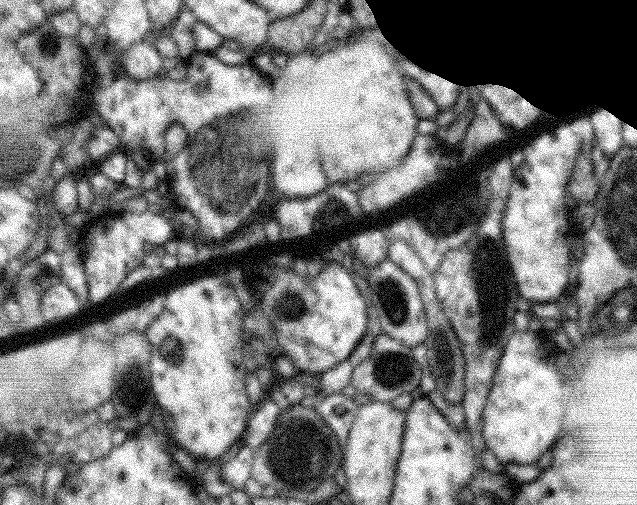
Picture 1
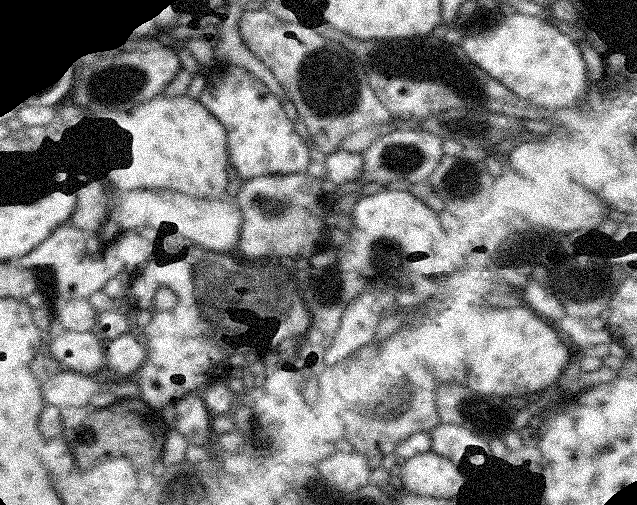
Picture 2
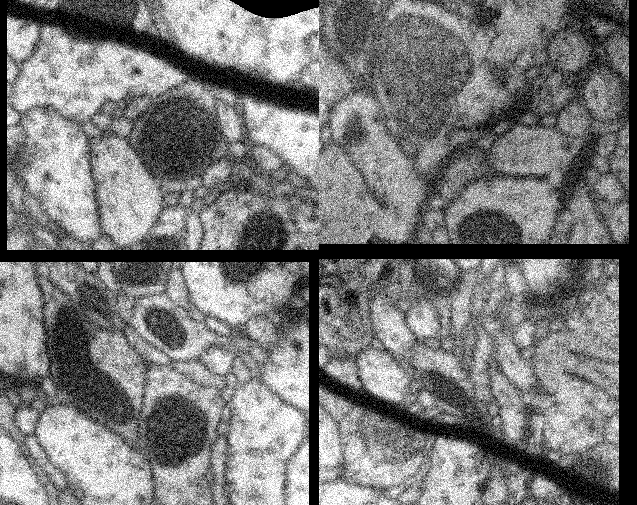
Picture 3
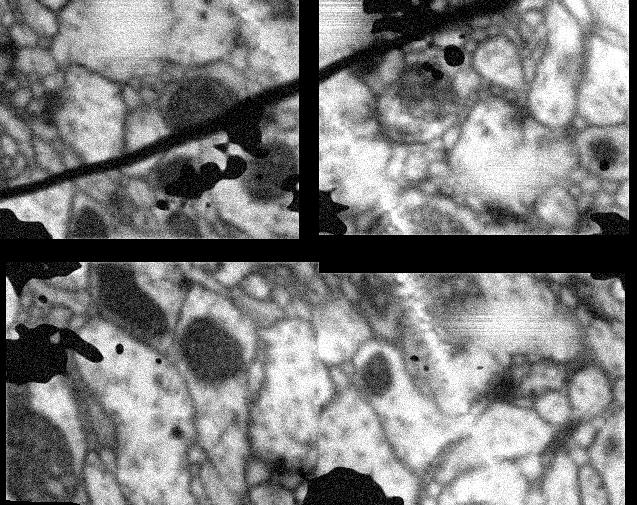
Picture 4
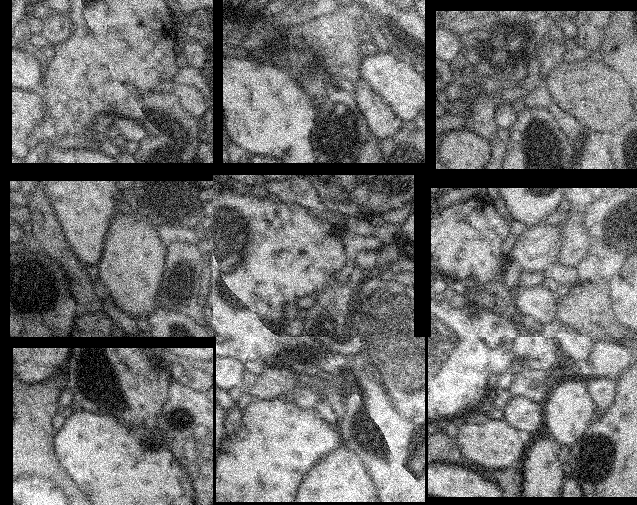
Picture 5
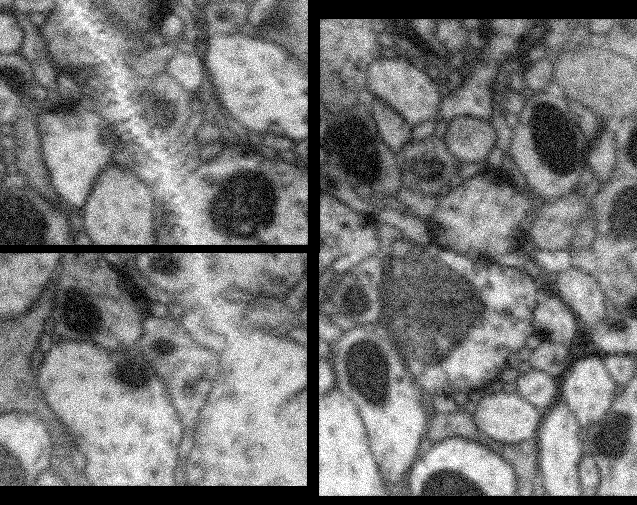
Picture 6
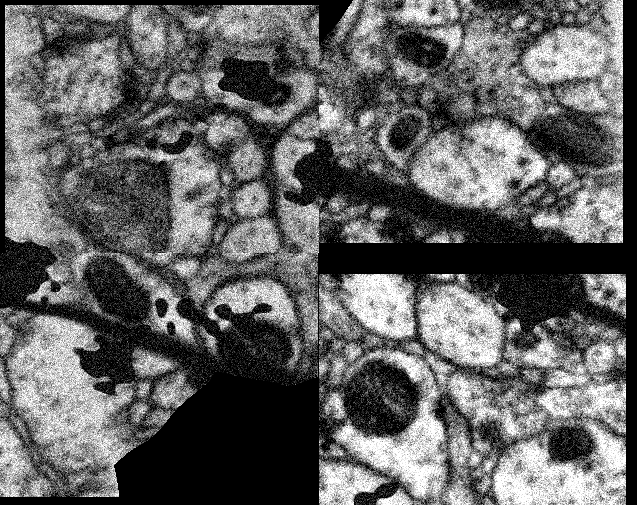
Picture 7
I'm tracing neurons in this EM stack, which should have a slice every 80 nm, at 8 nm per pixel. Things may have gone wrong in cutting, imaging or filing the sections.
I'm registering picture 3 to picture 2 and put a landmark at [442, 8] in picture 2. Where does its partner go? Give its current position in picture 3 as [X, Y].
[40, 419]

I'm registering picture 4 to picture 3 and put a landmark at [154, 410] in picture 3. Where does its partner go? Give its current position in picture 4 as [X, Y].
[191, 334]

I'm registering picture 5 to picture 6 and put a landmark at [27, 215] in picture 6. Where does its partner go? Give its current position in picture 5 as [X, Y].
[42, 271]

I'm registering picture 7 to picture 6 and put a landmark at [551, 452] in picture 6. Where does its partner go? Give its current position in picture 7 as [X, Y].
[307, 244]

